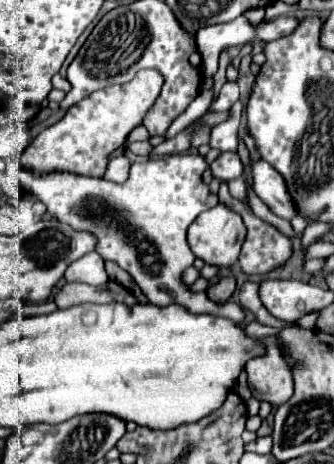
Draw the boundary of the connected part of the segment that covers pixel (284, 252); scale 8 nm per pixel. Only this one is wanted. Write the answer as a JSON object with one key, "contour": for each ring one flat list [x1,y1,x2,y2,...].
{"contour":[[220,182,218,198,230,208,236,208,248,228,248,236,240,252,240,266,246,274,266,274,290,258,290,240,274,226,256,218,246,204,234,200,228,194,226,182]]}

